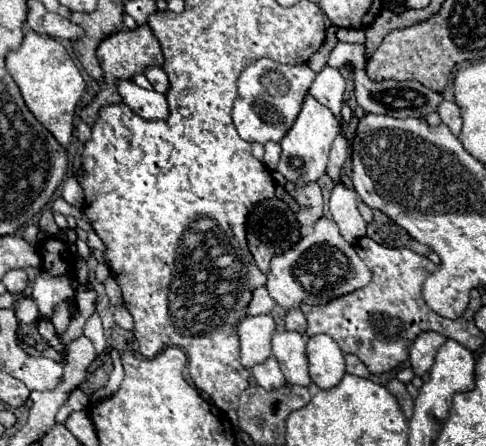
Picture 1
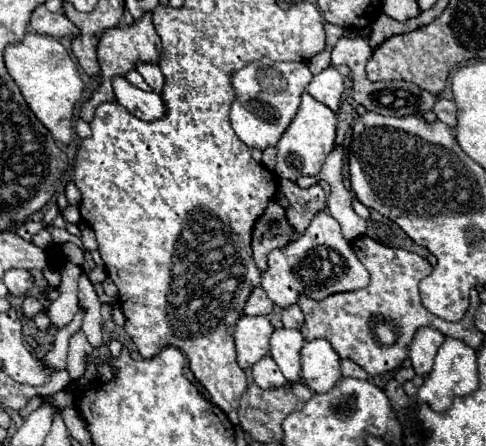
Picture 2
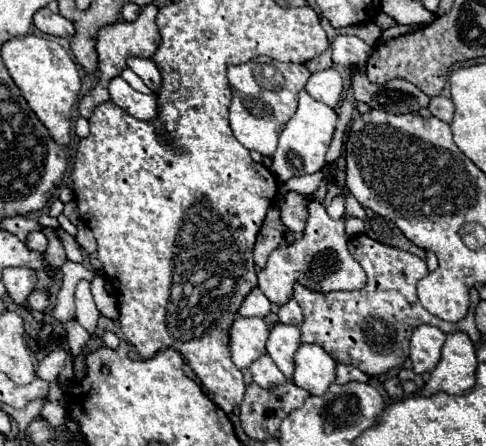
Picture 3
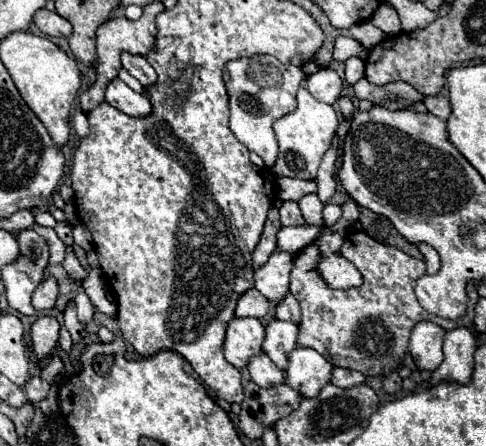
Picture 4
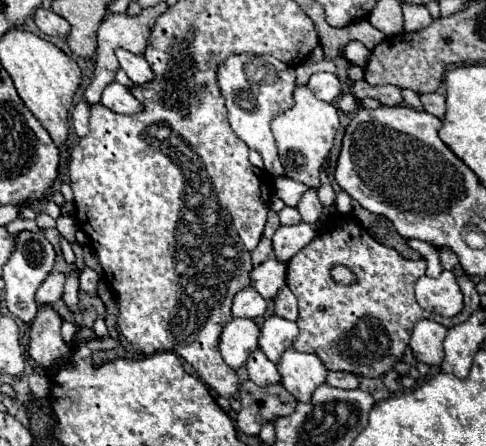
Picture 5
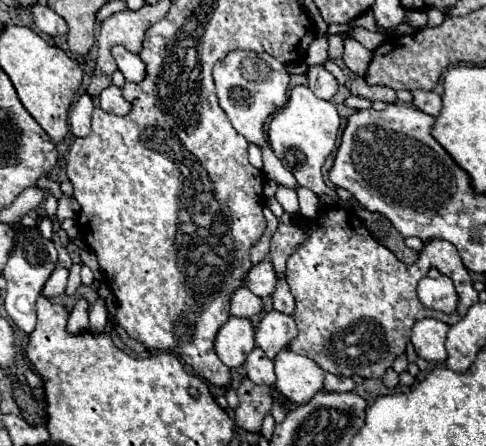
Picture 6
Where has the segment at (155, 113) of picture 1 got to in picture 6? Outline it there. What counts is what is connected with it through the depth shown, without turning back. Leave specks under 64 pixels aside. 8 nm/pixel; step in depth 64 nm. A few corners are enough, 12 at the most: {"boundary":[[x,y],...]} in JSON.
{"boundary":[[116,86],[106,88],[98,96],[104,112],[124,116],[130,104]]}

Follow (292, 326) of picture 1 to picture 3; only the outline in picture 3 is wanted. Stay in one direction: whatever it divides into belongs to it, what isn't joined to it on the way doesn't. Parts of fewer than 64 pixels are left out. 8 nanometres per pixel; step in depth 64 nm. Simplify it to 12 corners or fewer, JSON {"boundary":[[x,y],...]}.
{"boundary":[[294,298],[280,306],[282,324],[302,324],[302,310]]}

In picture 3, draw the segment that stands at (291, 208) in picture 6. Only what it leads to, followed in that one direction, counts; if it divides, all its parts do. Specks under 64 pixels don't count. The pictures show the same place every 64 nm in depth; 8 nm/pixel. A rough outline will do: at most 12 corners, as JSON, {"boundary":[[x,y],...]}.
{"boundary":[[322,172],[278,182],[278,192],[314,194]]}

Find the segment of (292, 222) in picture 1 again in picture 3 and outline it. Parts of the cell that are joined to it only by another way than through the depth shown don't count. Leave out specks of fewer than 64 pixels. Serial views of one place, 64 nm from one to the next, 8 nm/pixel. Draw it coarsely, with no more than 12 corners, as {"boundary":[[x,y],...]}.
{"boundary":[[272,206],[254,246],[254,262],[264,268],[282,244],[286,226]]}

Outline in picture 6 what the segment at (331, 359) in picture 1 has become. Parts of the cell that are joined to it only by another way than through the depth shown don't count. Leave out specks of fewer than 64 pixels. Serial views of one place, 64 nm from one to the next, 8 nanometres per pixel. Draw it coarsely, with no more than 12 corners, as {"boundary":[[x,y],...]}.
{"boundary":[[306,356],[274,358],[274,388],[306,404],[322,390],[324,372]]}

